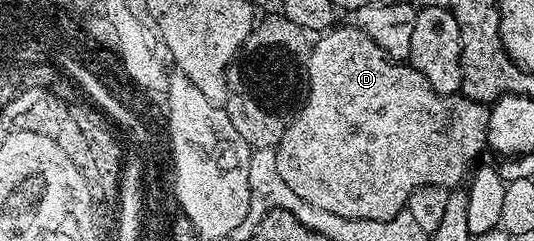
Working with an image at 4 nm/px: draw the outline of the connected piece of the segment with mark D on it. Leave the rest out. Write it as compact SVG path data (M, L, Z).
M335 25L330 30L321 32L313 40L310 56L306 58L304 98L294 118L286 127L284 137L280 137L278 146L274 148L276 164L285 184L292 189L293 193L296 193L297 197L300 197L300 200L306 201L308 205L324 209L325 213L334 213L342 218L386 222L390 218L396 217L401 211L406 210L408 197L417 187L436 185L437 187L452 189L457 186L457 183L452 179L452 157L457 156L460 159L466 159L466 157L472 157L476 153L472 147L458 147L458 118L475 119L478 125L482 125L486 122L487 114L487 108L483 104L474 103L461 93L438 95L436 89L432 89L432 85L428 85L428 77L424 77L424 73L411 67L409 62L391 59L384 53L384 49L380 49L380 45L376 45L376 41L372 41L372 37L368 37L368 33L364 33L360 28L353 25L347 25L347 27Z

